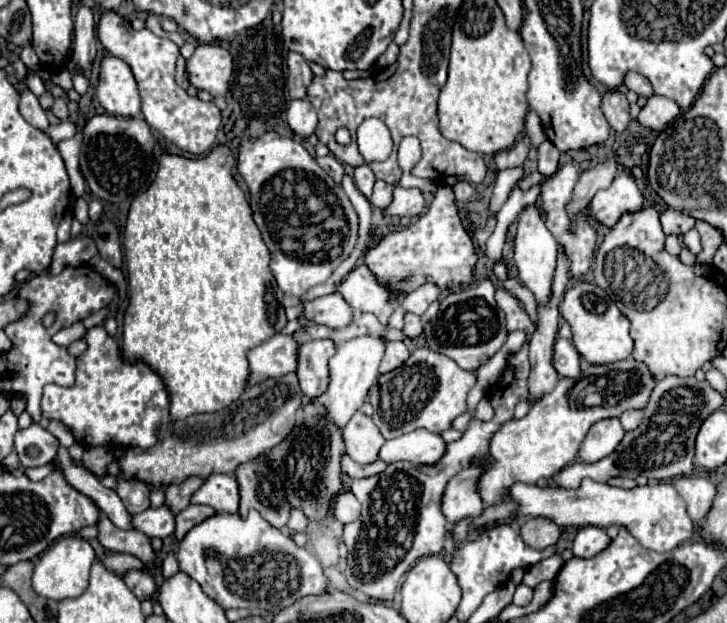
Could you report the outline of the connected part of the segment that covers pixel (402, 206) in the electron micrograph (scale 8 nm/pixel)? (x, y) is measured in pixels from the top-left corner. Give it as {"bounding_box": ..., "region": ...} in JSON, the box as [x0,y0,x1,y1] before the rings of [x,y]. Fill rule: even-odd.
{"bounding_box":[384,185,426,217],"region":[[[400,185],[394,187],[394,197],[392,203],[384,209],[384,215],[388,217],[404,217],[404,215],[420,215],[426,207],[426,201],[420,193],[420,189],[404,189]]]}

